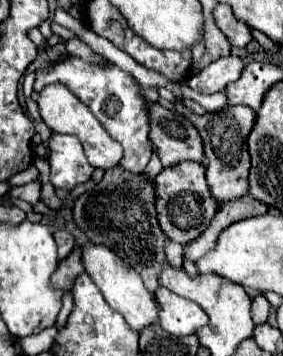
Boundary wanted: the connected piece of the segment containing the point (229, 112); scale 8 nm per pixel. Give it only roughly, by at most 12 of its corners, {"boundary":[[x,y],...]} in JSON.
{"boundary":[[226,106],[198,116],[206,180],[218,204],[248,194],[246,138],[256,112]]}

